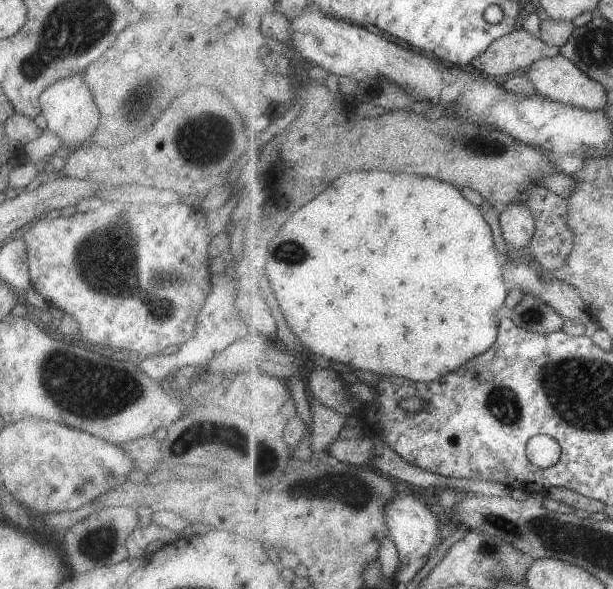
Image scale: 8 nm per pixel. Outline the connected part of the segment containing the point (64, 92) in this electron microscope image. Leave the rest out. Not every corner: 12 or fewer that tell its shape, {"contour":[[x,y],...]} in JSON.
{"contour":[[81,74],[41,93],[48,130],[75,149],[92,141],[100,111]]}

